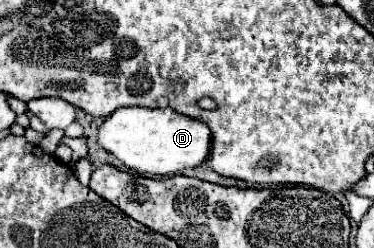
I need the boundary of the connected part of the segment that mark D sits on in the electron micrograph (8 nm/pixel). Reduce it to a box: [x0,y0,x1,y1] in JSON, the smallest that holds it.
[98,107,212,177]

